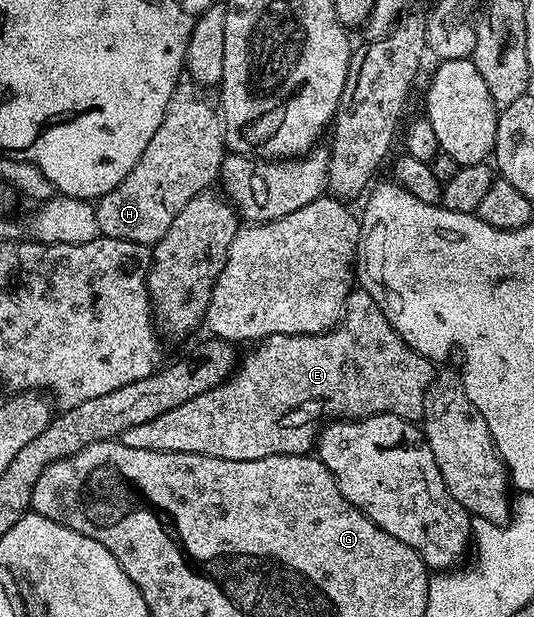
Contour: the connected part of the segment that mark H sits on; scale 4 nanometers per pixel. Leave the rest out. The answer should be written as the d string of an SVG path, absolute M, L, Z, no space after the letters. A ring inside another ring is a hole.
M180 82L175 88L169 106L165 106L165 118L157 126L157 134L145 146L145 154L137 158L137 166L125 174L125 178L109 194L100 196L95 204L95 226L102 235L118 240L128 240L154 246L173 226L173 218L181 214L185 202L189 202L197 193L212 187L216 183L219 168L223 164L225 145L223 143L223 121L218 107L206 100L204 89L194 82Z

